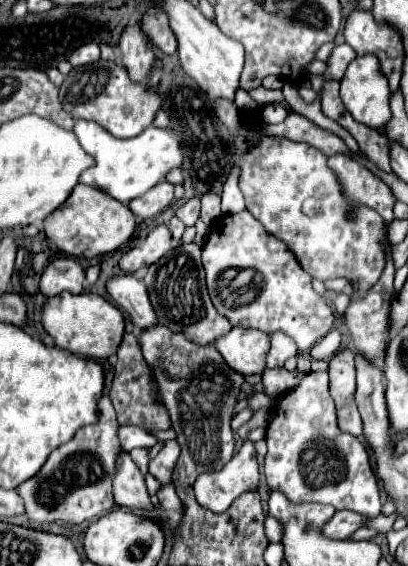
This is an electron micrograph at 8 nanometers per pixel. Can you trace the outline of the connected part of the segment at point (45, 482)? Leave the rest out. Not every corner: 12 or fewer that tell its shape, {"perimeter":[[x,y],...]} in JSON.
{"perimeter":[[111,399],[19,487],[29,519],[115,509],[123,447]]}

